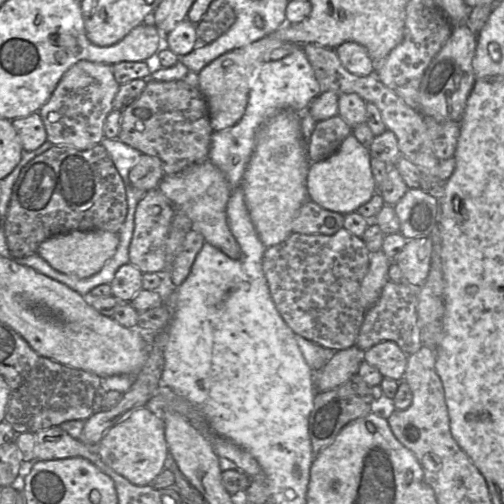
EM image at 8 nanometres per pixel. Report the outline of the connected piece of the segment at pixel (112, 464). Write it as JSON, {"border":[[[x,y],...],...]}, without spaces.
{"border":[[[142,407],[110,428],[95,447],[95,451],[106,465],[132,484],[151,485],[168,463],[169,449],[164,421],[160,414]]]}

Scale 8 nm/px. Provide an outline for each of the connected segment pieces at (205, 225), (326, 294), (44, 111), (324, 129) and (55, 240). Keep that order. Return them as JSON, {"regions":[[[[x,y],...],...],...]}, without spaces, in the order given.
{"regions":[[[[209,159],[174,175],[164,175],[158,189],[184,212],[192,222],[192,230],[203,235],[205,242],[217,247],[232,259],[241,257],[241,248],[227,222],[226,207],[232,189],[223,172]]],[[[344,227],[332,235],[292,233],[283,242],[266,248],[262,265],[270,294],[278,312],[295,334],[334,350],[356,344],[367,311],[359,304],[359,291],[369,268],[369,253],[362,238]]],[[[87,60],[72,65],[39,110],[47,140],[53,145],[68,145],[79,150],[99,144],[104,138],[104,122],[113,110],[113,100],[119,86],[112,65]]],[[[339,114],[318,121],[307,142],[307,153],[311,163],[322,161],[332,155],[352,128]]],[[[101,230],[72,231],[43,241],[36,254],[58,272],[83,279],[95,275],[102,269],[115,254],[118,243],[118,233]]]]}

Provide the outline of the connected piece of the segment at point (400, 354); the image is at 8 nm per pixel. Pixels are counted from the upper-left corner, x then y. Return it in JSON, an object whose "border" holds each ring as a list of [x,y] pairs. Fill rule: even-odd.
{"border":[[[389,340],[382,341],[363,352],[363,359],[367,363],[375,366],[383,377],[391,378],[398,382],[404,379],[407,358],[408,356],[401,350],[401,348],[395,342]]]}

